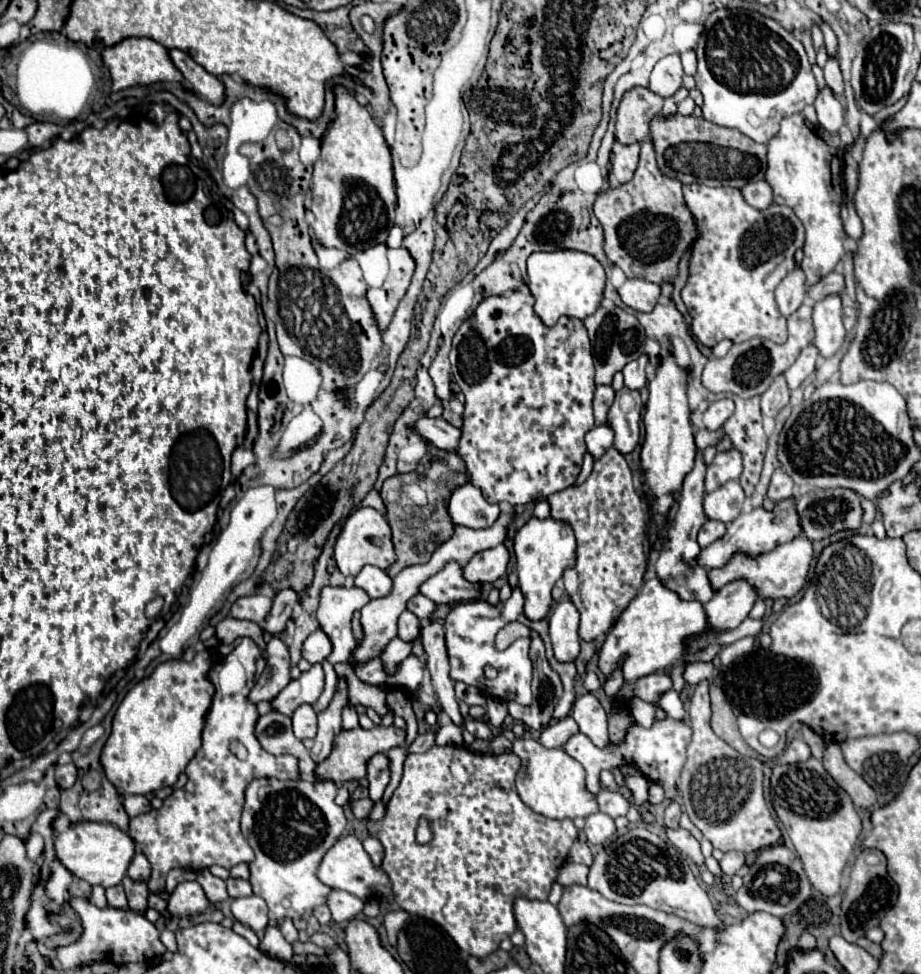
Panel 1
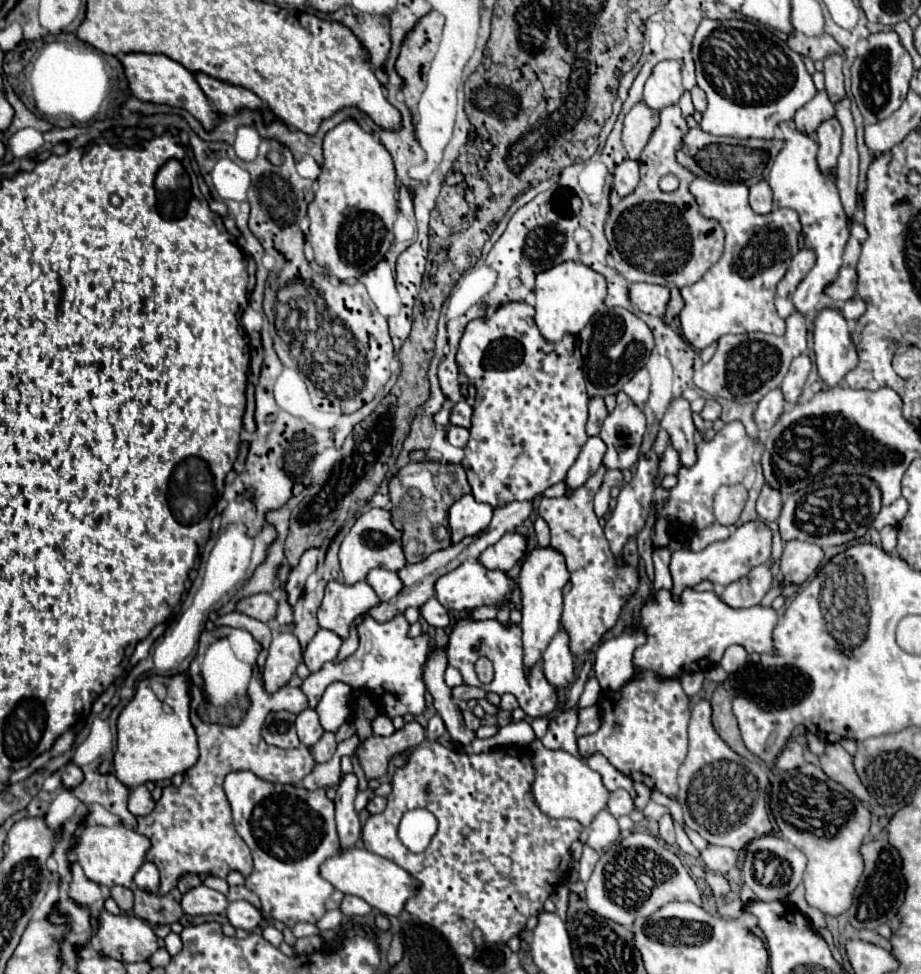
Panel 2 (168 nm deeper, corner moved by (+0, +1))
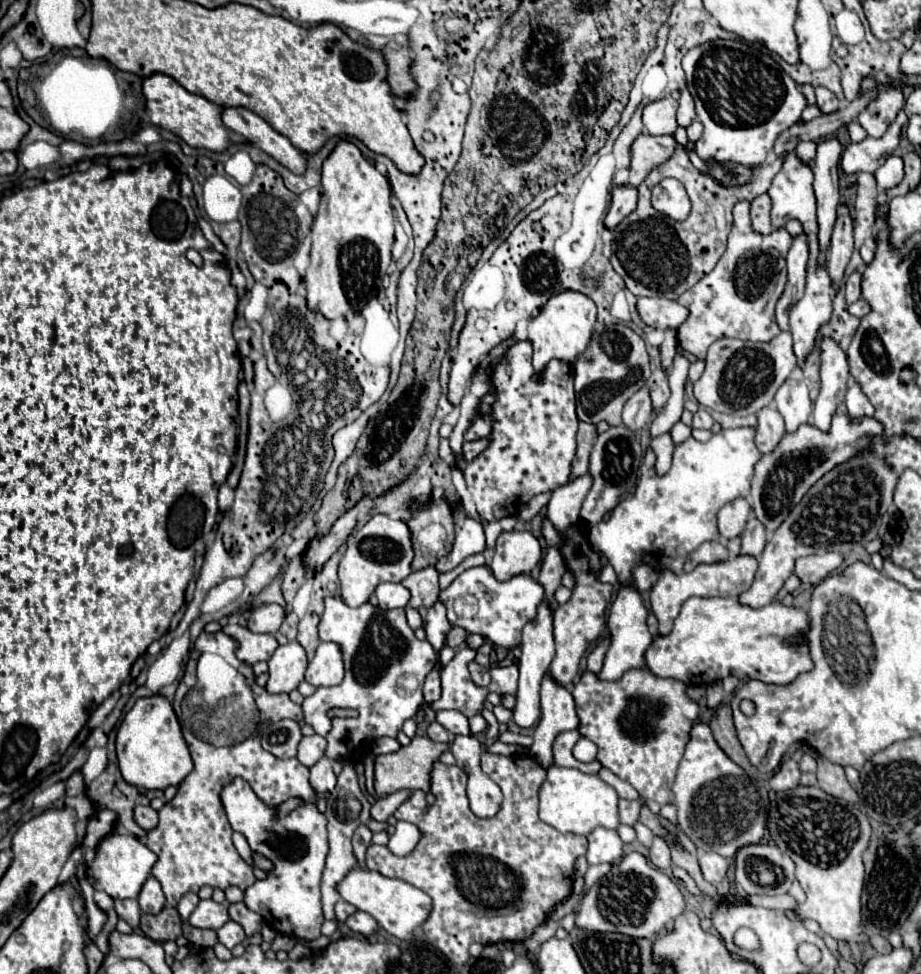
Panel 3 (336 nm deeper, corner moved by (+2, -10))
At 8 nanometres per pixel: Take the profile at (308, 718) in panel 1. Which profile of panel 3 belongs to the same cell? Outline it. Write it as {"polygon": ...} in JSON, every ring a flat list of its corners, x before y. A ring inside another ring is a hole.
{"polygon":[[310,735,310,737,302,737,300,745,298,745,298,755,296,759,306,765,306,767,312,767,322,755,324,755,324,749,326,749,326,739,322,735]]}

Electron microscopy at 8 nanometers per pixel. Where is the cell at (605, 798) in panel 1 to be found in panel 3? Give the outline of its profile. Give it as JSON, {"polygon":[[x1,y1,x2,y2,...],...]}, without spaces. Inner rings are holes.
{"polygon":[[620,799,618,803,618,815,620,815,620,823,624,825,634,825,638,821,638,815,640,815,640,803,638,801,626,801,626,799]]}

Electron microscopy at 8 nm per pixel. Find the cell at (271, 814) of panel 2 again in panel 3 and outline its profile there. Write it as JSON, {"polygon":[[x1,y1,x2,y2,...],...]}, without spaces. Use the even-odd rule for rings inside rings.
{"polygon":[[236,777,222,789,222,805,234,831,242,833,250,849,272,863,266,879,258,879,244,893,248,909,264,917,266,925,276,933,290,935,294,939,318,939,324,923,320,901,320,877,328,855,326,815,318,811,316,803,304,803,290,811,286,817,278,817,276,807,268,807,252,791,248,781]]}

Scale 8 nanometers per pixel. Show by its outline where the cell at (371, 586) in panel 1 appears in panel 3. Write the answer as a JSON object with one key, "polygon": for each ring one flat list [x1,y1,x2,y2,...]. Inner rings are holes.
{"polygon":[[380,583,374,589,374,599,380,609,406,607,410,601,410,591,402,583]]}

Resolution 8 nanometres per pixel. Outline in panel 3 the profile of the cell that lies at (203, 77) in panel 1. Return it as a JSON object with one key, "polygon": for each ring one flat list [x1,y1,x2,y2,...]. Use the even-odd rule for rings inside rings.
{"polygon":[[224,107,222,109,222,123,242,135,246,141,256,143,292,173,304,173,306,169,306,155,298,151,284,135,272,129,260,115,246,107]]}

